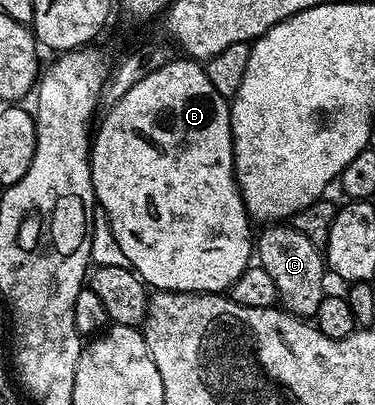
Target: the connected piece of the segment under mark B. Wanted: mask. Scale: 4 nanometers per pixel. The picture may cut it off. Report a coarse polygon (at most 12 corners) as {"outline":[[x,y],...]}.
{"outline":[[190,58],[110,105],[98,207],[155,292],[253,260],[231,105]]}

